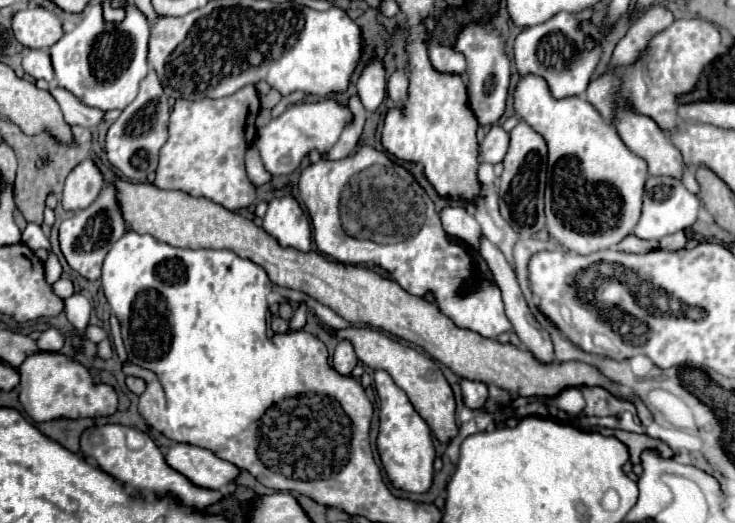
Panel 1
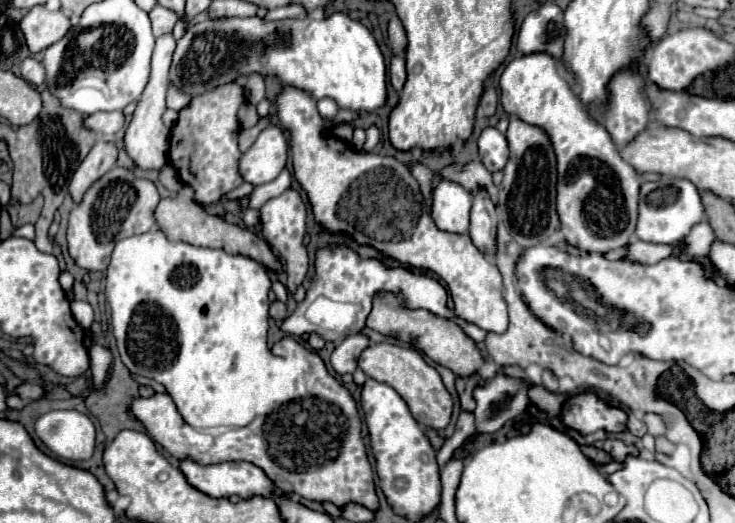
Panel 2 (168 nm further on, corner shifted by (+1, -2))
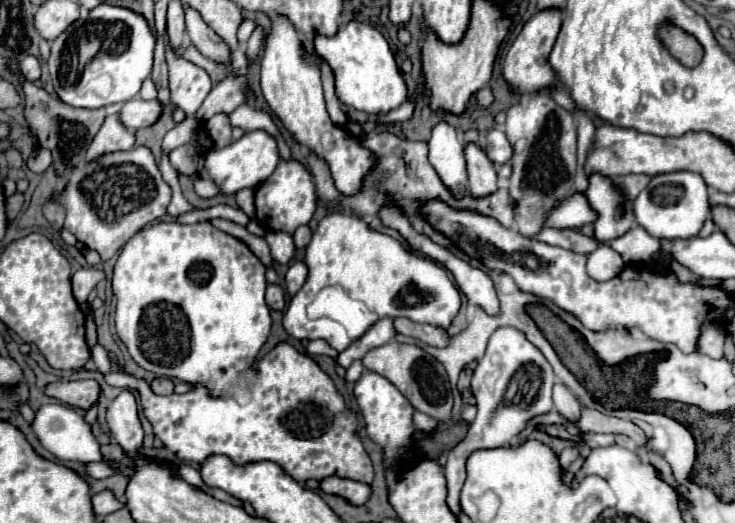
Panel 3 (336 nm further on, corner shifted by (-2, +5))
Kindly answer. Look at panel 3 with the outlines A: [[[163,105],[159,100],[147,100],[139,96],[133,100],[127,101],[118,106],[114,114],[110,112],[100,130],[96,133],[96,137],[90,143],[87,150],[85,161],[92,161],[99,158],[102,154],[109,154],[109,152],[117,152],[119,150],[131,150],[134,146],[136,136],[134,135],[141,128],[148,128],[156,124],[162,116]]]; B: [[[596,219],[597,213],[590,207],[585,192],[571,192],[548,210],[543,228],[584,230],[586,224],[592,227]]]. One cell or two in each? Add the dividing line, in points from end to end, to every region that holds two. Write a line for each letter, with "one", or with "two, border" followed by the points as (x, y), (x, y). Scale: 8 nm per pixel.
A: two, border (117, 111), (123, 125), (133, 134)
B: one

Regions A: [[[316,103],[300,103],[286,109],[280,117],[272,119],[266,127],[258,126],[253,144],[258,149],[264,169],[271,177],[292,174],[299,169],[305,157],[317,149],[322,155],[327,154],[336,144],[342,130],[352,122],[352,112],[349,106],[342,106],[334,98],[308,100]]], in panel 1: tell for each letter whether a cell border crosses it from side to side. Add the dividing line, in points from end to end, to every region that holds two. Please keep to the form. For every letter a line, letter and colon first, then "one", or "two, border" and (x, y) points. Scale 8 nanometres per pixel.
A: one

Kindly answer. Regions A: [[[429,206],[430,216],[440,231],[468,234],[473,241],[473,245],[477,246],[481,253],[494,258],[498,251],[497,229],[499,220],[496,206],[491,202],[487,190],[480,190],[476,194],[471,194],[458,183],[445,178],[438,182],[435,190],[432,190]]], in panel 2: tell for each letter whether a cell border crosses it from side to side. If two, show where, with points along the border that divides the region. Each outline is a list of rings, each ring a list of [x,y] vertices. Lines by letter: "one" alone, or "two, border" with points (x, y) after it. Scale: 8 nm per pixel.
A: two, border (472, 194), (472, 201), (469, 206), (468, 233)

